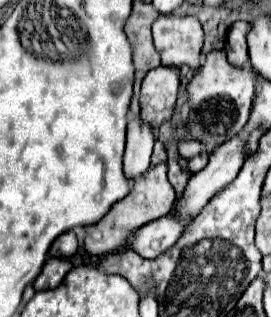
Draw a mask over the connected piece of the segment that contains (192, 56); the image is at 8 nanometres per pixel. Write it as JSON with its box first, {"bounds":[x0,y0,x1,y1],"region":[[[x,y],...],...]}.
{"bounds":[153,16,203,66],"region":[[[159,16],[153,24],[153,42],[163,66],[201,66],[203,30],[195,16]]]}

